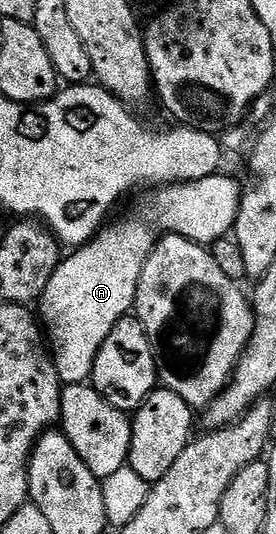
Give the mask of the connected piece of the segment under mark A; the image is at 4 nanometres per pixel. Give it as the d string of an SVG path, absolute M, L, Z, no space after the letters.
M216 174L209 178L191 180L188 184L169 184L160 187L132 216L124 220L112 219L99 233L82 248L74 249L71 257L60 259L57 270L45 286L45 294L37 302L37 312L41 317L41 327L49 341L49 351L55 361L55 369L60 384L85 384L91 379L97 354L109 338L113 326L134 309L135 295L139 285L139 271L145 266L149 254L155 249L155 243L161 234L184 236L194 244L210 246L224 239L234 229L235 219L239 213L241 184L231 176Z

